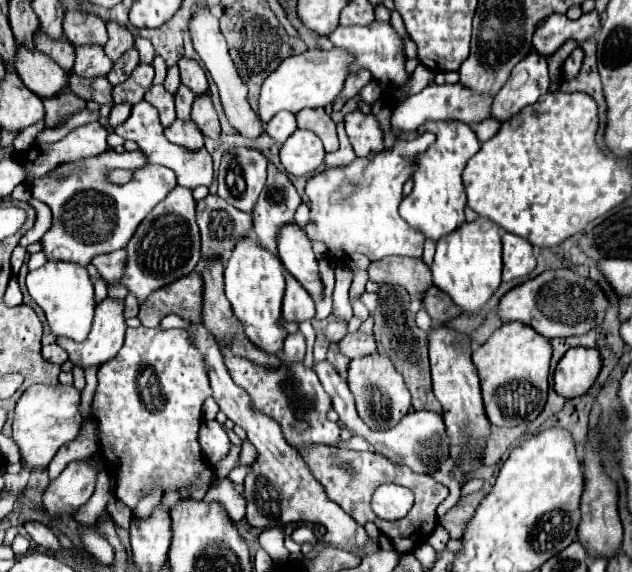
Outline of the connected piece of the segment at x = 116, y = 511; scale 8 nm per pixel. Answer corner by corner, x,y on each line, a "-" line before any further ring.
111,497
109,503
107,503
107,513
111,515
111,519
115,521
117,527
129,531
129,527
131,527
131,519
133,519
133,513
131,513
129,507
123,507
123,505
119,503
119,499

